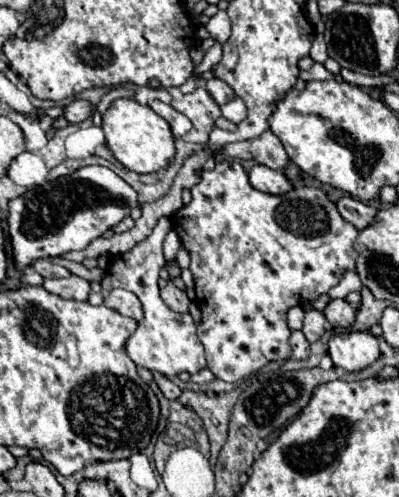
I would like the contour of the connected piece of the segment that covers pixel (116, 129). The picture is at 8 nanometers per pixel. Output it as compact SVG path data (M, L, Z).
M118 98L102 116L102 130L106 134L106 144L114 158L128 170L138 174L152 174L168 168L174 160L174 136L168 122L158 116L150 106L142 106L130 98Z

